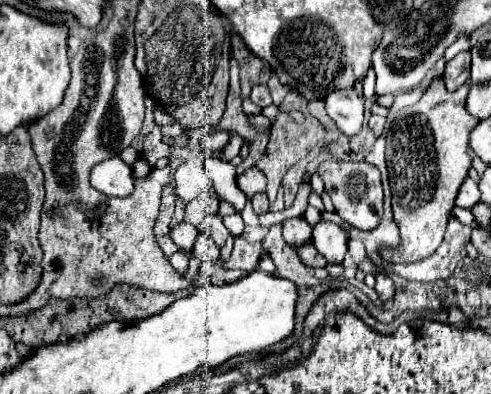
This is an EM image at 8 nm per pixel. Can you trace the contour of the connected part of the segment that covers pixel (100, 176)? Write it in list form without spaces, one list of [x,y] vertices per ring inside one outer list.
[[[121,157],[101,161],[91,171],[89,183],[105,197],[129,197],[133,193],[133,171]]]

